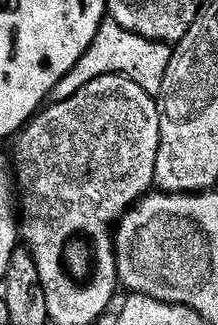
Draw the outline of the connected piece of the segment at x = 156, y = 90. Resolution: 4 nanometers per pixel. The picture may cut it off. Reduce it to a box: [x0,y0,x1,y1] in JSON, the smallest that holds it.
[49,18,173,103]

